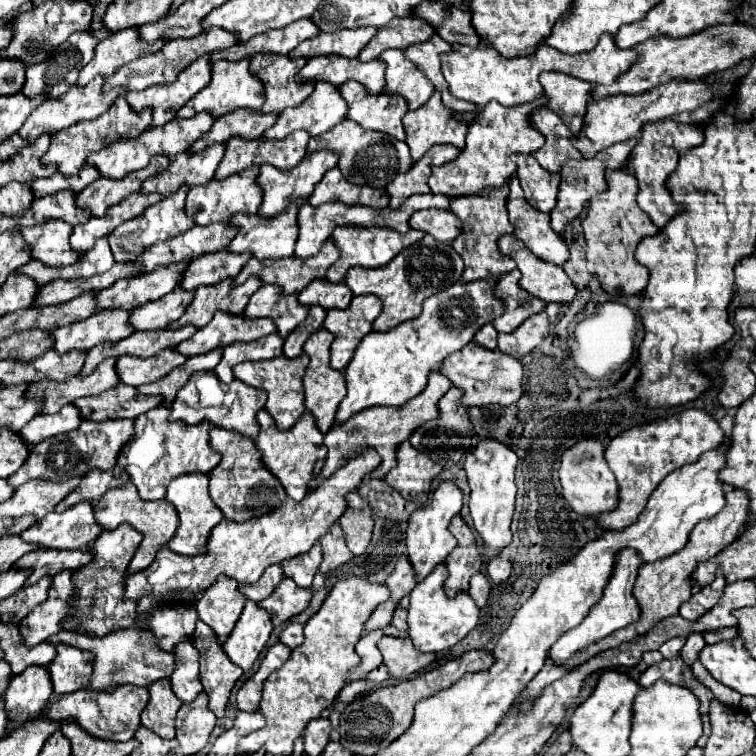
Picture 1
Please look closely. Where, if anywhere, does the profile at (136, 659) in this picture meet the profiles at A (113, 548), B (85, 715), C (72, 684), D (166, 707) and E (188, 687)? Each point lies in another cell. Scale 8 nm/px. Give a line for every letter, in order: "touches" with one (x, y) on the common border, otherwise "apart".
A: touches (96, 634)
B: touches (118, 686)
C: touches (84, 652)
D: touches (156, 680)
E: touches (174, 664)

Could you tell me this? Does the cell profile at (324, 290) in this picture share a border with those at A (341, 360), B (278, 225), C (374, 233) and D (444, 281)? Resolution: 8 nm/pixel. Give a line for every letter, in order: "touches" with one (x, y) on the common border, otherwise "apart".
A: touches (342, 309)
B: apart
C: touches (332, 282)
D: touches (347, 288)

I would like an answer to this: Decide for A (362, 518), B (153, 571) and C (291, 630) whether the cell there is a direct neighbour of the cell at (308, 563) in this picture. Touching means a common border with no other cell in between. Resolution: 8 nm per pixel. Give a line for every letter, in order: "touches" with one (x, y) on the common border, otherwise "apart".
A: apart
B: touches (300, 554)
C: apart

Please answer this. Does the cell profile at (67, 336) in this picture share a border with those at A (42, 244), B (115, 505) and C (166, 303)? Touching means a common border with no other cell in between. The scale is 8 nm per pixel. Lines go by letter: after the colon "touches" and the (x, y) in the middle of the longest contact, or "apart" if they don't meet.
A: apart
B: apart
C: touches (128, 322)

